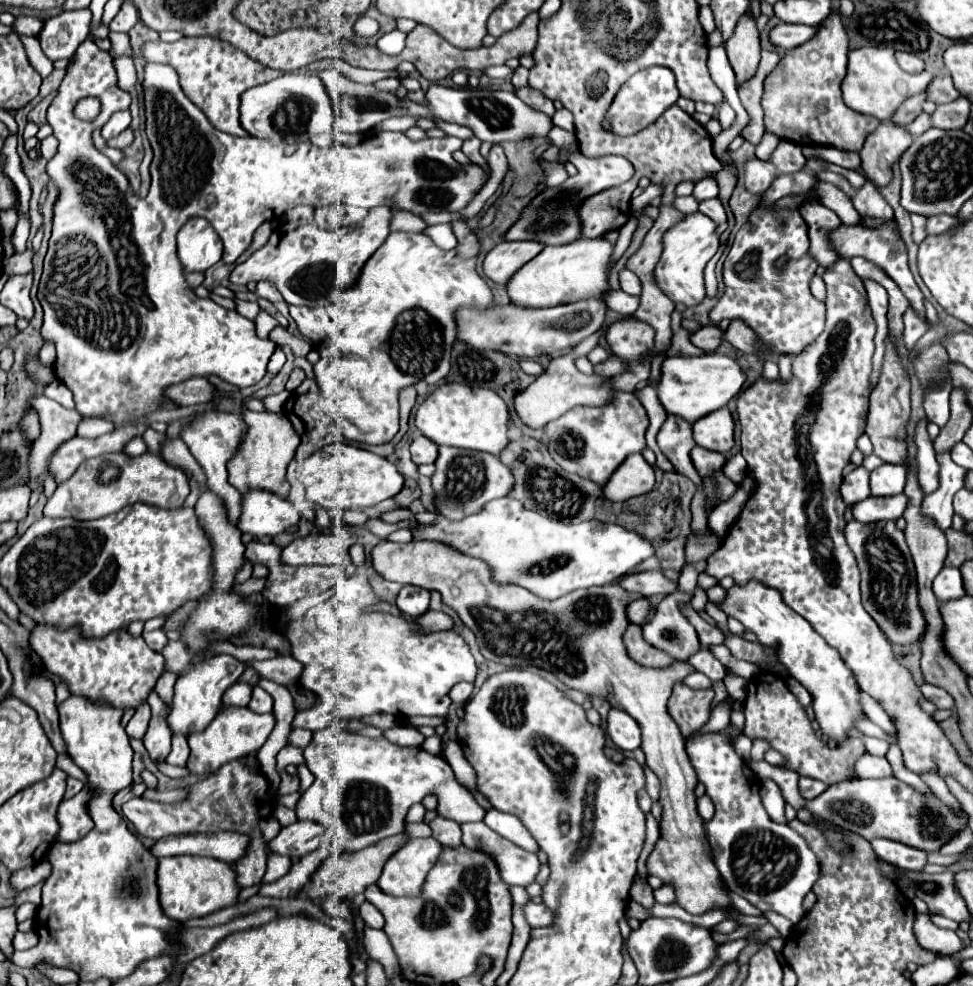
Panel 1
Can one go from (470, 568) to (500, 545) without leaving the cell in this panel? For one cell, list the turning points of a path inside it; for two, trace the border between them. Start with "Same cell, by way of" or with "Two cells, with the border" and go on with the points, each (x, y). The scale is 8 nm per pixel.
Two cells, with the border (452, 548), (460, 553), (465, 553), (470, 557), (484, 561), (485, 564), (489, 565), (489, 568), (492, 568), (493, 580), (499, 581)

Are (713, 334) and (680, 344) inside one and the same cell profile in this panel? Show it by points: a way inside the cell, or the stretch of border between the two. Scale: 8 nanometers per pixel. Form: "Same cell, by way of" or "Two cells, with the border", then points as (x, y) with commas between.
Two cells, with the border (689, 335), (689, 340), (696, 347), (699, 347), (700, 349), (702, 349), (702, 351), (705, 351), (705, 354)

